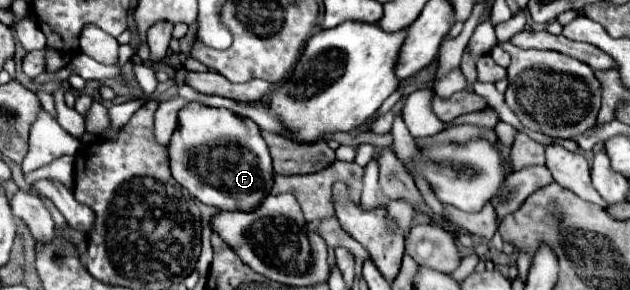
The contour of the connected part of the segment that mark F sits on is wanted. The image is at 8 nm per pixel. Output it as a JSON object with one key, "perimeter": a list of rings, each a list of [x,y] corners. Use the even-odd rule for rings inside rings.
{"perimeter":[[[200,102],[184,104],[178,114],[178,126],[168,142],[168,160],[172,178],[180,186],[184,186],[196,200],[216,206],[218,210],[252,212],[262,204],[262,200],[268,196],[272,188],[272,160],[258,124],[226,108],[210,108]]]}

